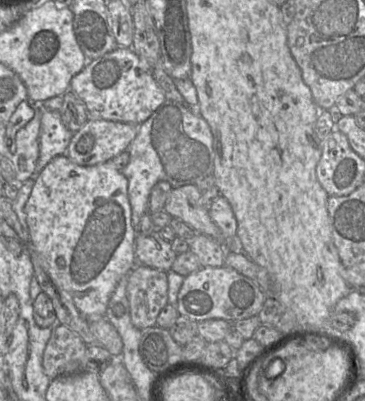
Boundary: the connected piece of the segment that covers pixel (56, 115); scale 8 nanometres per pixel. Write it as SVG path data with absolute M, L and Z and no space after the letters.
M42 109L39 136L39 158L31 179L41 173L55 156L66 153L72 133L62 122L60 111Z

